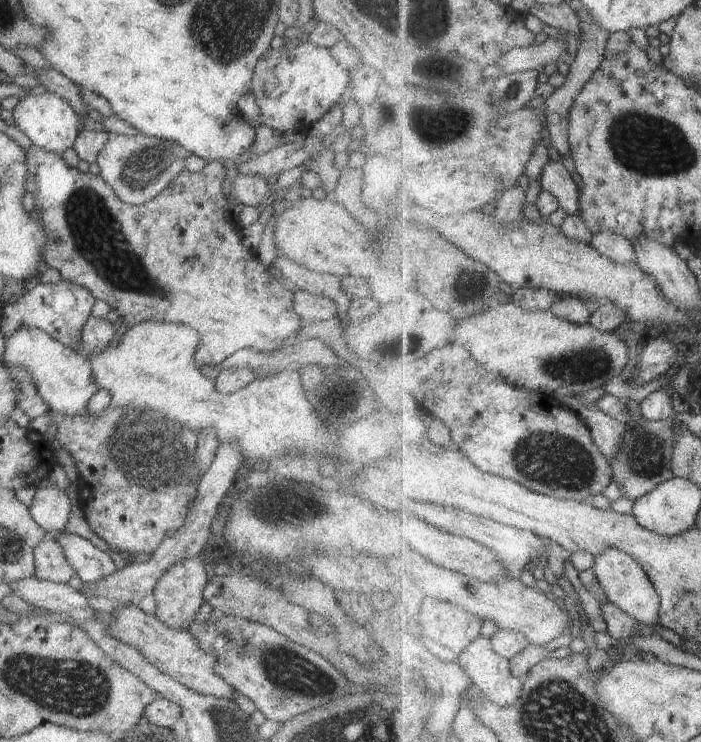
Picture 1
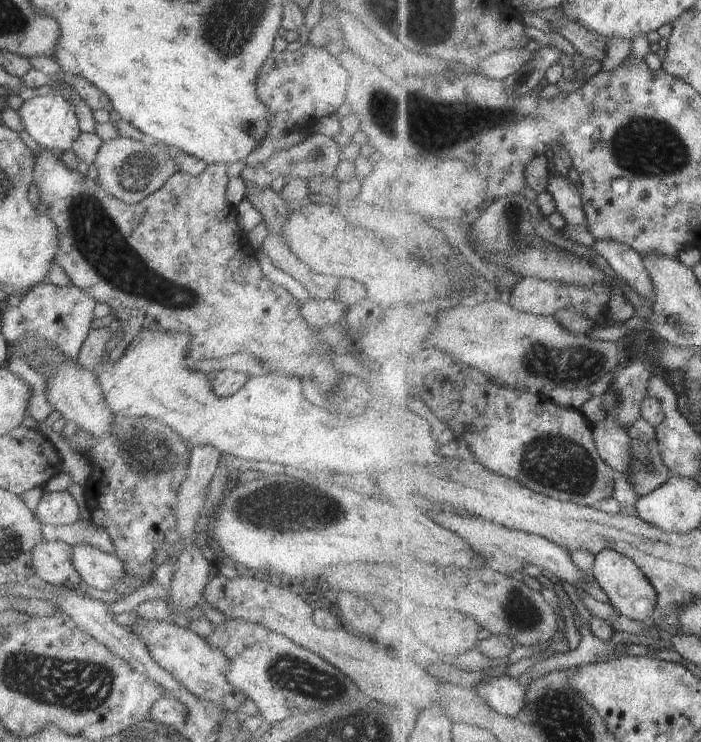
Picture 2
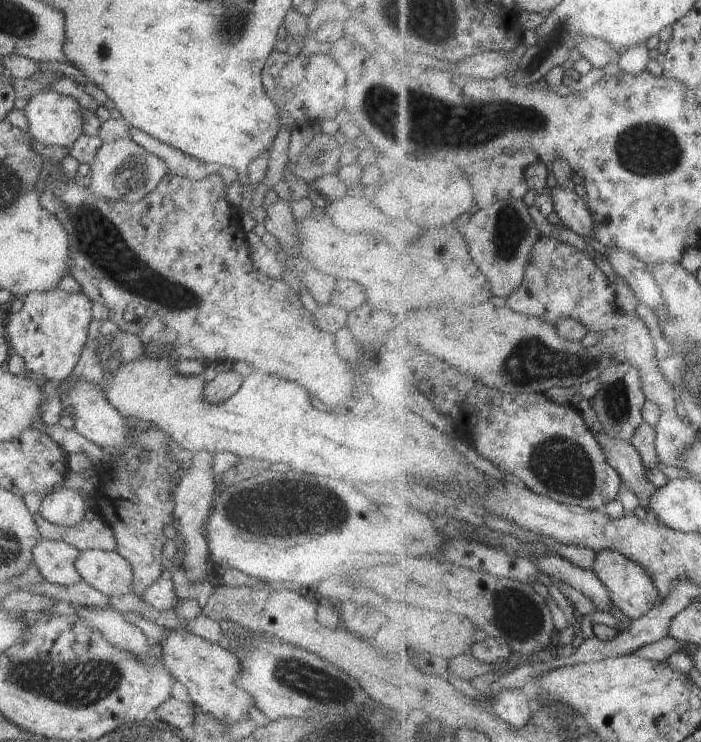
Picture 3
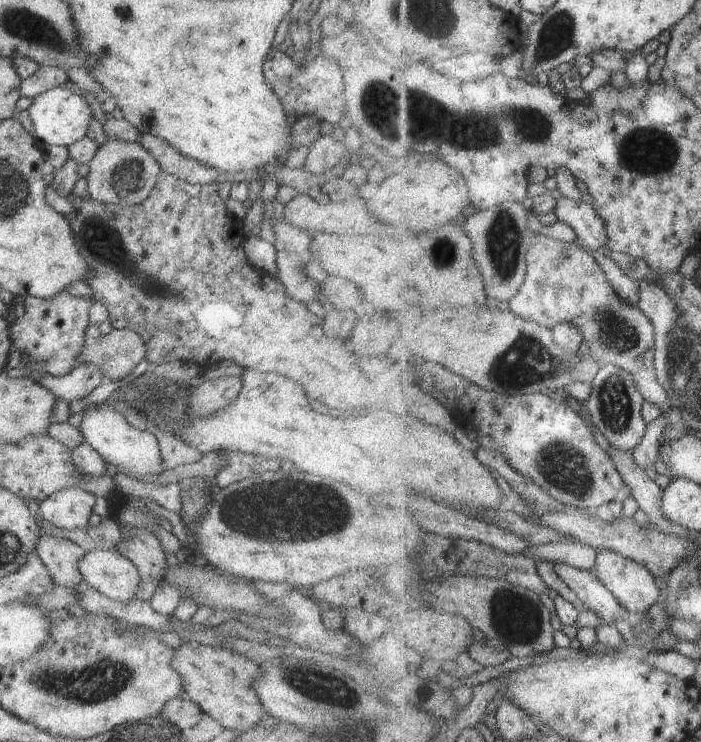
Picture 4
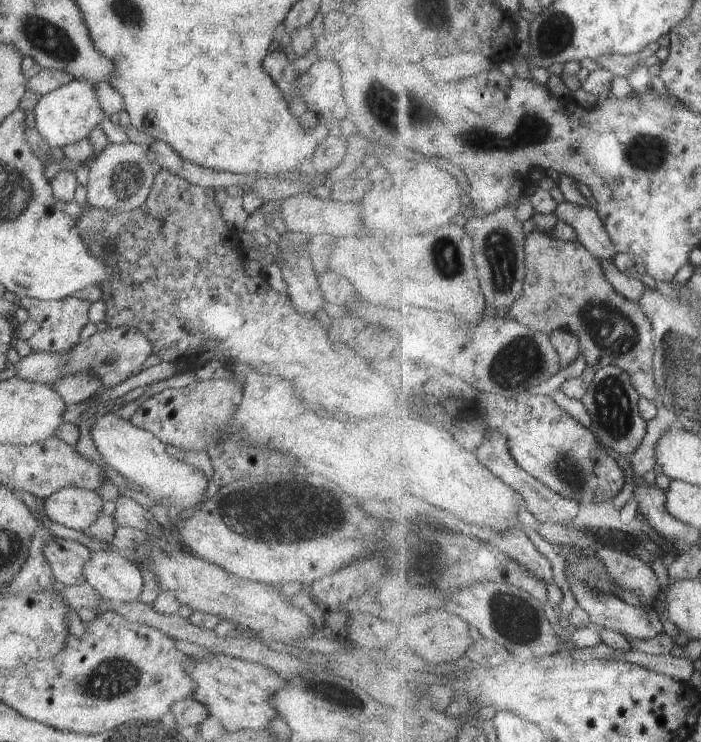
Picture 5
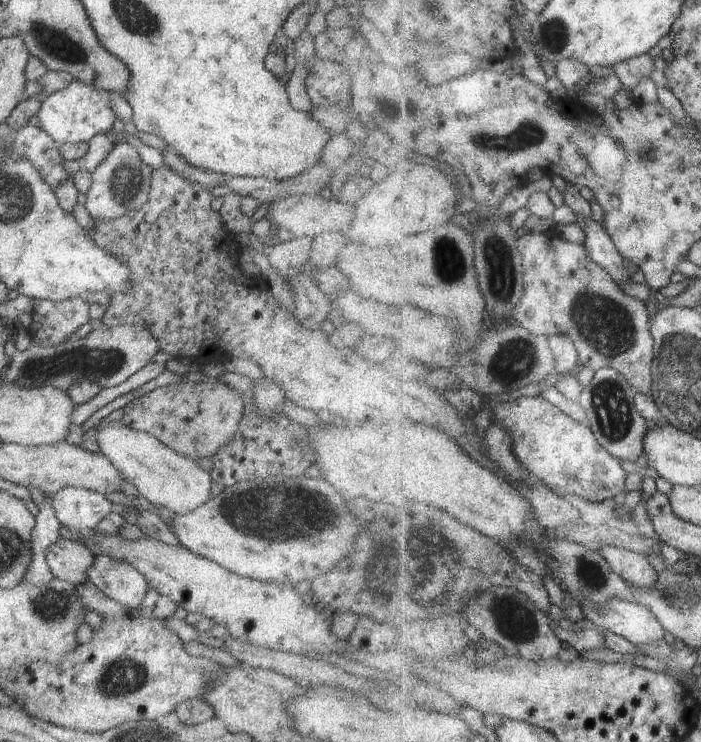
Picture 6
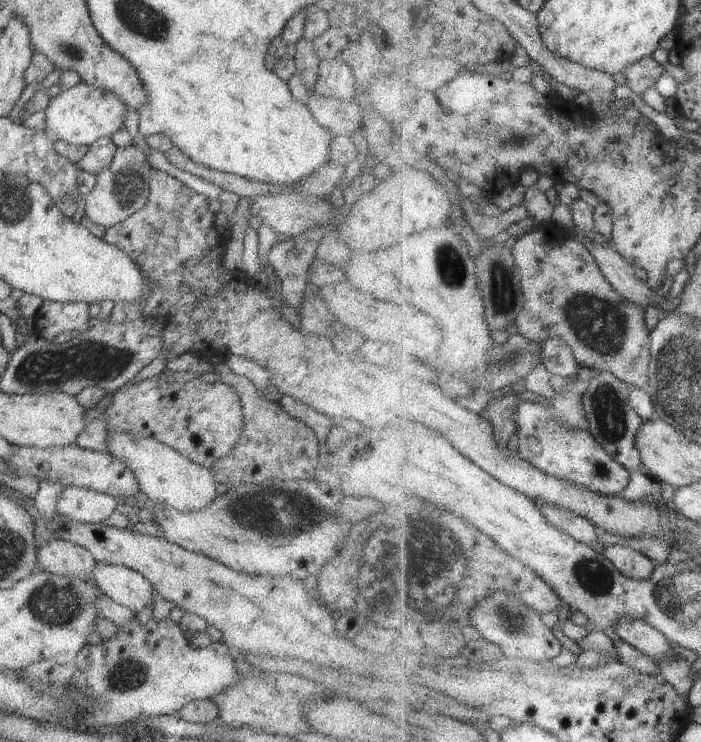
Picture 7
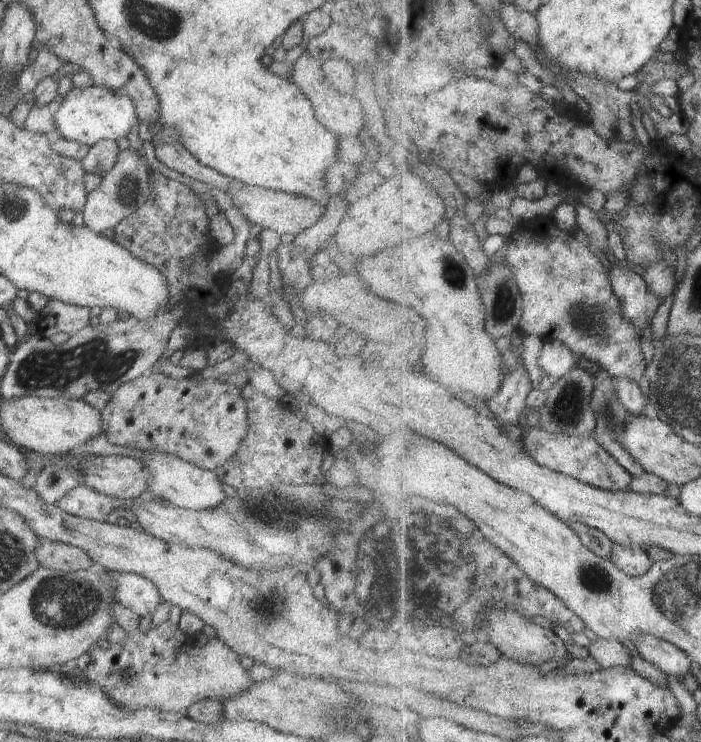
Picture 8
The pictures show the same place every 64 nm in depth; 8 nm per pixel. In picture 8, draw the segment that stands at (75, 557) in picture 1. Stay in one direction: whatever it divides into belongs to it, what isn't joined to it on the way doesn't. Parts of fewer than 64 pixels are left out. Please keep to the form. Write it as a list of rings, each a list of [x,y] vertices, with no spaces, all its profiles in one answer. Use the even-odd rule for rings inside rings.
[[[108,571],[108,574],[114,578],[114,584],[116,584],[114,600],[140,618],[152,618],[156,608],[163,601],[160,590],[152,582],[136,574],[118,571]]]

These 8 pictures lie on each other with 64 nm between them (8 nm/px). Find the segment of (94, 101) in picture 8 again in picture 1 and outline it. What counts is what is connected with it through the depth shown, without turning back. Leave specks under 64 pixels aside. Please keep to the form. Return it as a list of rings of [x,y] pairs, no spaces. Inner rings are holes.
[[[46,91],[39,95],[28,95],[20,99],[12,110],[14,125],[36,145],[45,151],[62,154],[72,148],[78,136],[79,119],[73,108],[59,95],[52,91]]]

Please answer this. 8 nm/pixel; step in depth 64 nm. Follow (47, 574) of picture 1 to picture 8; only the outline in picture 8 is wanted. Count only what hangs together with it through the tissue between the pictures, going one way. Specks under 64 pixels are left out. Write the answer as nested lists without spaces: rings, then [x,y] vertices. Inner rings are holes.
[[[39,538],[35,556],[39,567],[56,570],[57,573],[97,568],[84,550],[68,544],[60,544],[60,542],[50,542],[46,538]]]

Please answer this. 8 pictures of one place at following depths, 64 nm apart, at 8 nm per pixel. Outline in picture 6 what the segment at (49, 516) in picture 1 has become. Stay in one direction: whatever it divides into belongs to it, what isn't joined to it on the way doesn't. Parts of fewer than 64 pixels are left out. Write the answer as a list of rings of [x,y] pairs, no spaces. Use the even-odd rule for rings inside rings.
[[[63,487],[51,498],[59,523],[78,532],[92,531],[112,510],[102,493],[82,487]]]

